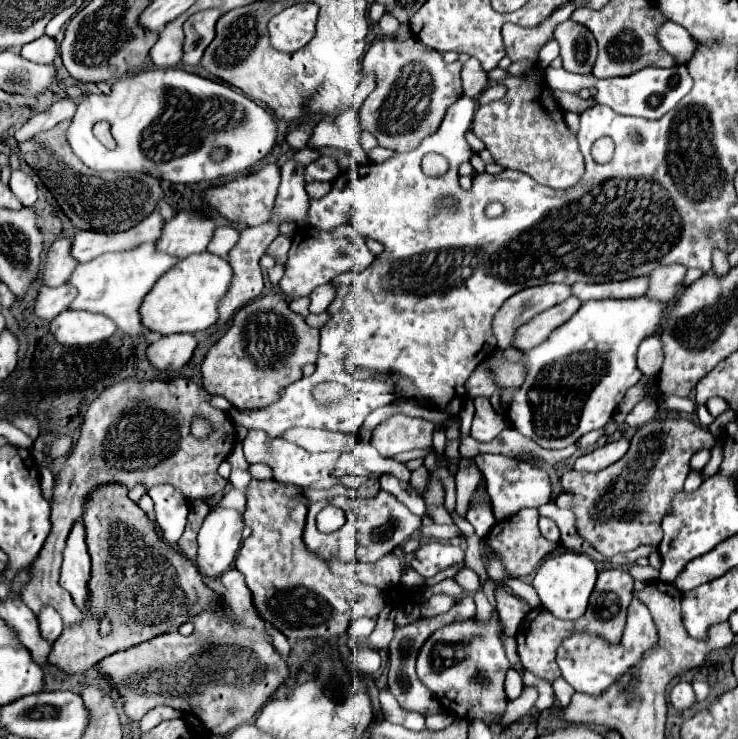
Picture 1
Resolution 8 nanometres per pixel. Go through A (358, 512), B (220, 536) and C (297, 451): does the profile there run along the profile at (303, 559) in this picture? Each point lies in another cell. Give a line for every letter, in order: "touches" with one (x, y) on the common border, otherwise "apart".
A: touches (303, 540)
B: touches (237, 552)
C: touches (294, 483)

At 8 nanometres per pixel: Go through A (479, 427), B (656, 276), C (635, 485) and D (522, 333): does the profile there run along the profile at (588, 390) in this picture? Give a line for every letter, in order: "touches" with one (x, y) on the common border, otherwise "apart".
A: touches (507, 419)
B: touches (654, 299)
C: apart
D: touches (554, 329)

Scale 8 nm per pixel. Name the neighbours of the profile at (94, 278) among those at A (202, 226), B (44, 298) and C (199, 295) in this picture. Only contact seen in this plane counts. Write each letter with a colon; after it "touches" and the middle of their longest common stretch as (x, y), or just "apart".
A: touches (165, 252)
B: touches (75, 294)
C: touches (147, 294)

